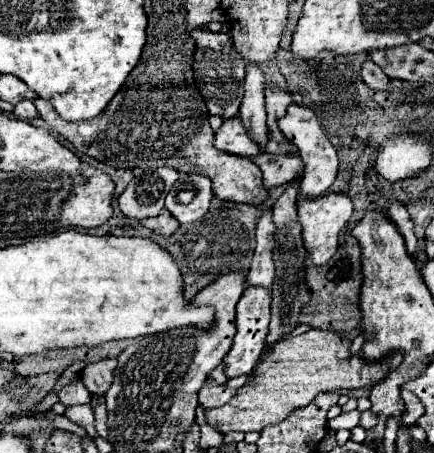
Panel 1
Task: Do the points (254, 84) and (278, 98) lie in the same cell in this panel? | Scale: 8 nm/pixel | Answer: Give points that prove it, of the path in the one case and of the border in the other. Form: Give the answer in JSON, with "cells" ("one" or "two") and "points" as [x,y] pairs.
{"cells":"two","points":[[267,84],[264,89],[264,95],[266,97],[266,111],[268,113],[267,124],[268,129],[270,130],[271,140]]}

